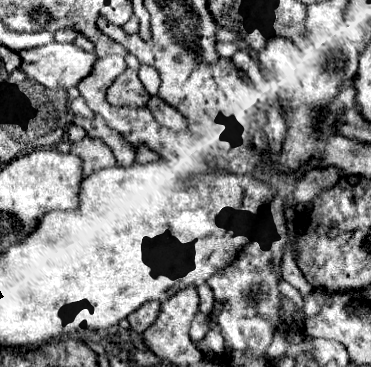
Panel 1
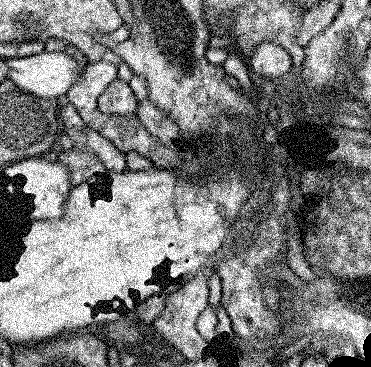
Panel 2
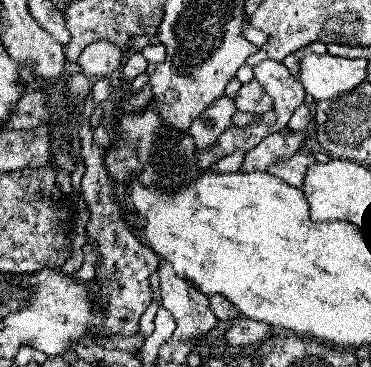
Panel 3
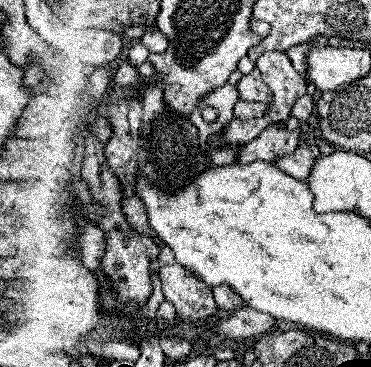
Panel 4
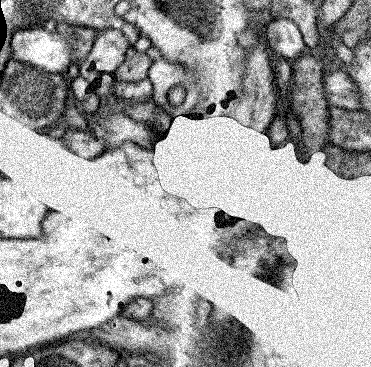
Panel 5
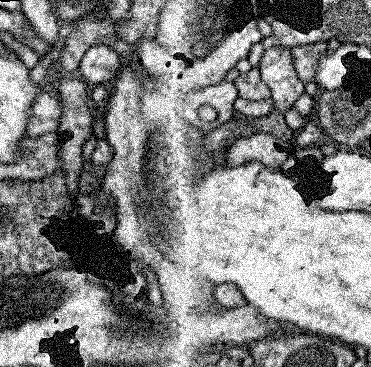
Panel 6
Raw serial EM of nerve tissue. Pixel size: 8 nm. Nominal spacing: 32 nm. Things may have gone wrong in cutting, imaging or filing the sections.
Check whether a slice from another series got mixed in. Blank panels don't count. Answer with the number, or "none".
none

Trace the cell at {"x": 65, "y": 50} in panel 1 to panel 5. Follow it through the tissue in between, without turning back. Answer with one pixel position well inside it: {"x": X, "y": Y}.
{"x": 35, "y": 47}

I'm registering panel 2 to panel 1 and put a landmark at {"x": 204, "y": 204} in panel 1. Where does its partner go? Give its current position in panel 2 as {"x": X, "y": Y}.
{"x": 213, "y": 196}

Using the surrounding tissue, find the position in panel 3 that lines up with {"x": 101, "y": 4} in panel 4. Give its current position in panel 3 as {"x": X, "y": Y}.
{"x": 104, "y": 14}

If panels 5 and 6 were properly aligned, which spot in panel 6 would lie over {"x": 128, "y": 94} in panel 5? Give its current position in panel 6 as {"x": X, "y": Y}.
{"x": 256, "y": 113}

